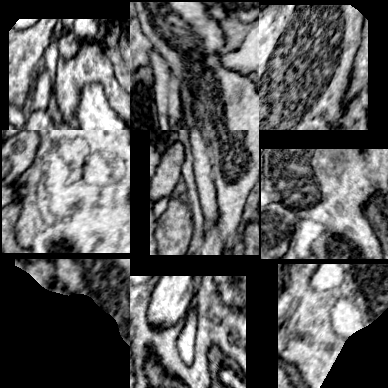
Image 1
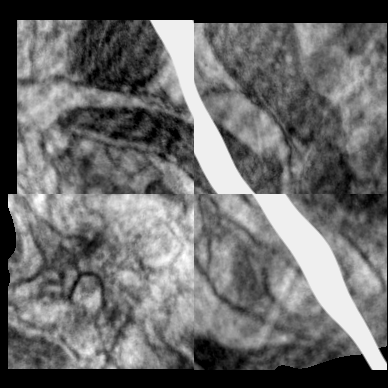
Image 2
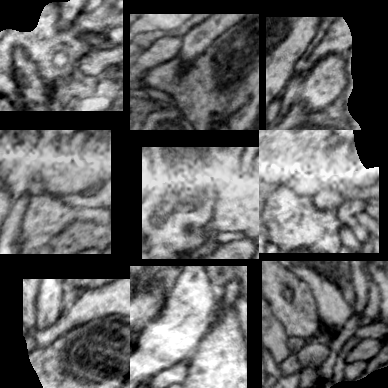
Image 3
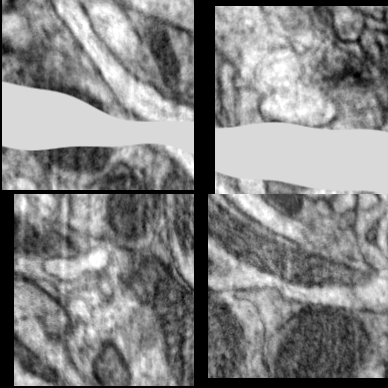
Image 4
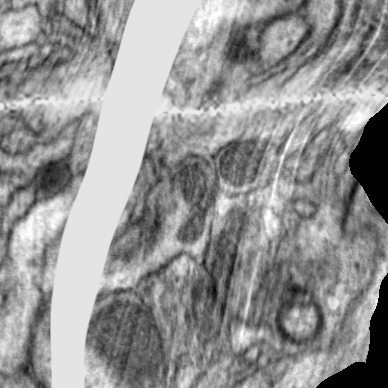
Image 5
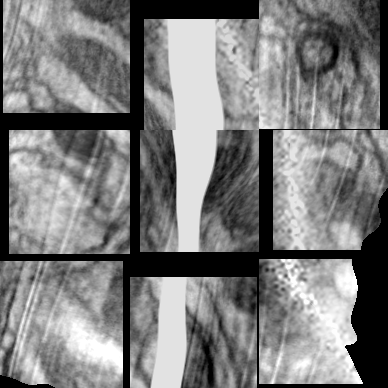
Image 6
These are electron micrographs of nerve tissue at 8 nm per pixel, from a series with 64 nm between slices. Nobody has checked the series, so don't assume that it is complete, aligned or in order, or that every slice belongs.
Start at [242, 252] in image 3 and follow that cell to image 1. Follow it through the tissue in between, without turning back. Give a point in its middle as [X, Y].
[168, 172]

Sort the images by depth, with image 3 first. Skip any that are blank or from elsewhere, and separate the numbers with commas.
3, 5, 6, 4, 2, 1

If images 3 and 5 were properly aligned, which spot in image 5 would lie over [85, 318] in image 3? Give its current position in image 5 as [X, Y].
[163, 339]

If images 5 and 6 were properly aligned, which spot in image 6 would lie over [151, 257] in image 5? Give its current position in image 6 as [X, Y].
[152, 97]

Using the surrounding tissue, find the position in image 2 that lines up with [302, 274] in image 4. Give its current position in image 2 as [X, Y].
[147, 121]

